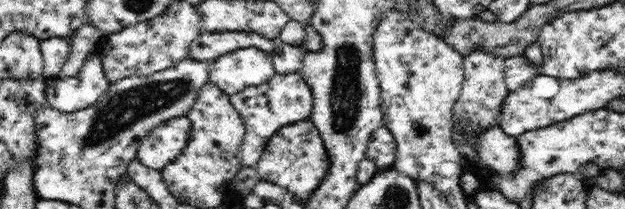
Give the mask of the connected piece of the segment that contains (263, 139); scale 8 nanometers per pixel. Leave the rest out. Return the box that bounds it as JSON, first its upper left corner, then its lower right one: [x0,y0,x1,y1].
[231,71,315,167]

